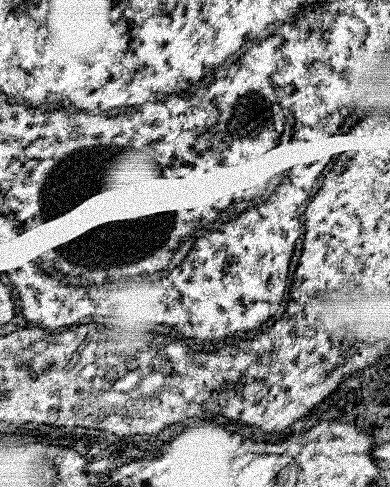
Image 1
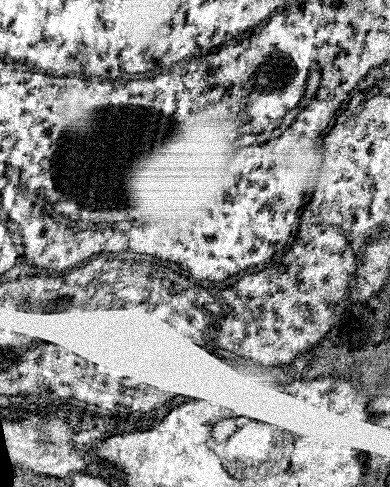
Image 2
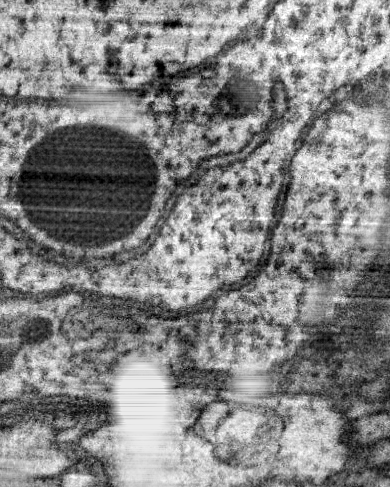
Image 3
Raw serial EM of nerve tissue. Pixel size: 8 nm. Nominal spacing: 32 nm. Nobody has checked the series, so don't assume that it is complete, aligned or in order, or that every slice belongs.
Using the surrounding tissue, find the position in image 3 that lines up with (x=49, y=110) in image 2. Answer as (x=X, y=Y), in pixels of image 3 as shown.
(x=15, y=134)

